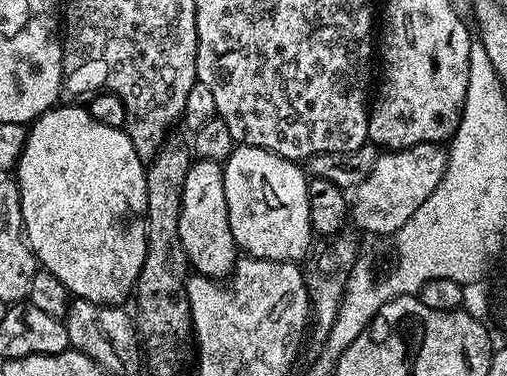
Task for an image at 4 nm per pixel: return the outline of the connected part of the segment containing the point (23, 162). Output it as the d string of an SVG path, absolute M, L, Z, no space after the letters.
M59 104L47 114L41 114L35 118L26 132L24 152L20 156L16 167L16 181L20 192L20 208L22 209L22 229L26 231L26 243L38 259L41 269L52 272L64 288L68 288L74 298L83 298L89 302L95 302L101 306L116 306L125 303L125 298L135 293L138 277L144 268L144 256L146 255L146 205L148 204L148 192L146 191L146 166L144 160L136 152L132 140L126 134L125 129L117 130L108 128L108 124L100 124L90 115L89 109L82 106L65 106Z

